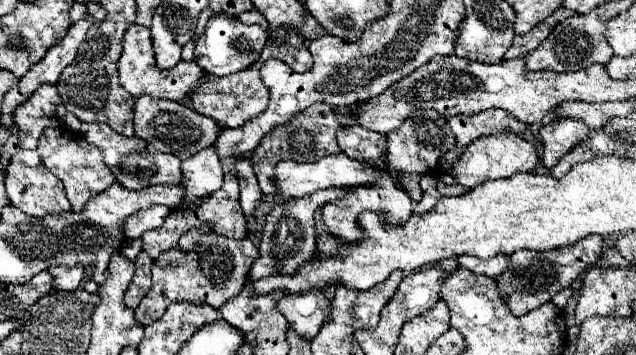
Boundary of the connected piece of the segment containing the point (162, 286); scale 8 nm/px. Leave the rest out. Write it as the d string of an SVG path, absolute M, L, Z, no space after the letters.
M205 234L201 242L197 242L197 250L193 254L181 254L177 248L161 254L151 268L153 286L149 294L135 308L135 318L139 324L147 326L163 316L167 306L177 300L187 300L195 304L209 304L213 308L221 308L227 298L237 294L237 288L243 288L247 282L247 272L253 260L259 256L257 246L249 240L231 240L219 234Z

